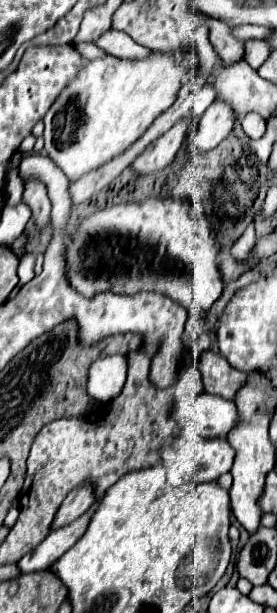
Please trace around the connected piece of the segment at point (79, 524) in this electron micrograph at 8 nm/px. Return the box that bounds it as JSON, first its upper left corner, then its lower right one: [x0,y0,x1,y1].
[20,500,98,574]

